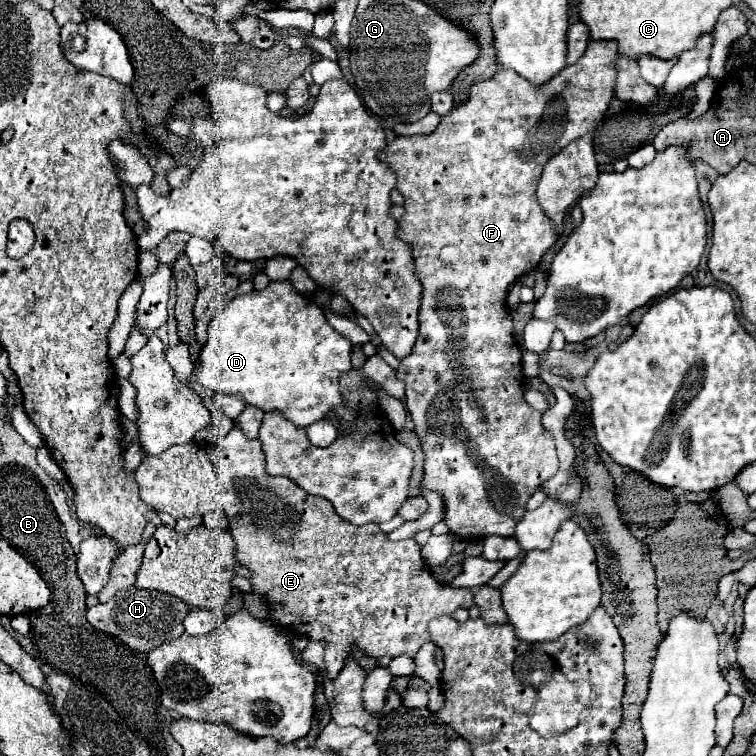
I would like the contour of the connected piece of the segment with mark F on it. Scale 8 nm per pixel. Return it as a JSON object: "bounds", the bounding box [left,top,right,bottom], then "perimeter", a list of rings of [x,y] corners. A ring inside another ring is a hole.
{"bounds":[383,39,619,537],"perimeter":[[[589,39],[585,55],[577,63],[567,65],[557,77],[553,77],[549,83],[545,83],[541,87],[531,85],[529,81],[525,81],[523,77],[519,77],[511,69],[499,69],[491,79],[487,79],[483,83],[475,83],[471,87],[469,101],[461,107],[453,107],[451,113],[441,117],[441,123],[435,133],[431,133],[427,137],[397,137],[383,151],[383,161],[387,161],[391,165],[391,169],[395,169],[397,189],[405,197],[407,213],[399,221],[399,237],[413,247],[417,277],[423,283],[423,301],[421,301],[421,311],[419,311],[419,327],[421,327],[419,337],[415,341],[413,351],[405,359],[401,359],[401,365],[397,369],[397,377],[407,385],[407,397],[405,397],[407,409],[409,409],[409,415],[415,423],[415,433],[421,439],[421,447],[425,453],[425,475],[421,481],[421,489],[429,489],[429,491],[435,491],[441,495],[441,499],[445,503],[443,521],[447,523],[451,535],[457,535],[457,537],[463,537],[463,535],[465,537],[469,537],[469,535],[513,535],[519,519],[525,513],[525,503],[529,501],[529,497],[545,481],[549,481],[557,473],[559,461],[557,461],[557,453],[555,453],[555,443],[553,443],[551,433],[545,429],[545,425],[541,421],[543,413],[535,411],[523,397],[521,351],[513,339],[513,331],[511,331],[513,325],[511,325],[511,319],[507,317],[507,311],[505,311],[505,299],[507,299],[509,285],[517,277],[535,269],[537,263],[541,261],[543,253],[559,239],[555,225],[551,223],[551,217],[537,203],[535,189],[537,189],[543,165],[551,159],[551,155],[555,155],[559,149],[563,149],[565,143],[575,141],[575,139],[579,139],[579,135],[585,135],[587,131],[591,131],[603,119],[603,113],[607,111],[609,101],[615,91],[617,59],[619,59],[617,41]],[[541,131],[551,131],[551,145],[539,143]]]}

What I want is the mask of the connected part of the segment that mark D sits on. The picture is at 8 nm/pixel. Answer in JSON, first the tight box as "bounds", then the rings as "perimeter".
{"bounds":[197,281,353,427],"perimeter":[[[271,281],[265,289],[261,291],[251,291],[251,293],[245,293],[245,295],[237,295],[235,299],[229,301],[229,305],[223,309],[223,311],[217,311],[209,323],[209,337],[207,343],[200,351],[201,371],[197,374],[197,381],[209,381],[205,385],[213,387],[217,393],[231,393],[231,395],[241,395],[245,399],[247,405],[255,405],[259,407],[261,411],[281,411],[289,421],[293,421],[295,425],[299,427],[307,427],[315,421],[321,421],[325,417],[327,411],[335,411],[337,419],[345,419],[345,421],[353,421],[353,413],[349,409],[345,409],[343,405],[343,399],[341,399],[341,389],[339,389],[339,381],[337,377],[351,369],[351,341],[347,341],[343,335],[339,335],[333,327],[329,327],[327,319],[325,319],[324,311],[316,304],[315,300],[311,297],[311,301],[303,295],[299,295],[295,291],[295,287],[291,285],[291,281]]]}

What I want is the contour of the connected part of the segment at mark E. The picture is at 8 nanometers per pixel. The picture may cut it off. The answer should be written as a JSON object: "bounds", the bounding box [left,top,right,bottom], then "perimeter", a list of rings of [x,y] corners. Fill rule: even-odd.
{"bounds":[207,421,475,677],"perimeter":[[[233,421],[233,429],[223,437],[223,441],[217,447],[209,447],[207,449],[209,459],[213,463],[215,473],[221,477],[221,481],[225,483],[225,499],[223,499],[223,509],[229,517],[229,533],[237,545],[237,561],[241,565],[245,565],[247,569],[251,569],[253,577],[249,579],[255,593],[263,593],[271,605],[271,619],[275,619],[279,625],[287,625],[293,627],[297,635],[303,635],[307,639],[325,639],[329,643],[329,649],[325,651],[325,665],[327,665],[327,673],[329,677],[335,677],[339,673],[339,667],[343,667],[345,659],[351,655],[351,645],[361,647],[367,655],[371,657],[397,657],[397,655],[409,655],[415,657],[417,649],[431,641],[431,633],[429,633],[429,621],[435,617],[443,617],[443,615],[453,615],[457,609],[471,609],[475,605],[473,601],[473,591],[471,589],[461,589],[461,587],[453,587],[453,585],[441,585],[437,583],[431,573],[427,563],[421,557],[421,547],[417,545],[415,539],[405,539],[405,541],[391,541],[387,537],[387,533],[383,533],[379,529],[379,525],[375,523],[367,523],[367,525],[351,525],[349,521],[345,521],[343,517],[339,517],[333,509],[331,503],[327,503],[321,497],[309,495],[303,489],[299,489],[289,477],[273,477],[265,471],[265,453],[261,449],[261,441],[259,439],[247,439],[245,433],[241,431],[239,423]]]}

